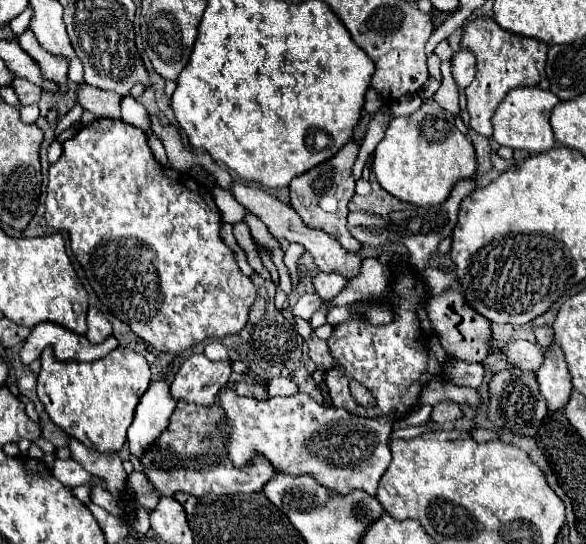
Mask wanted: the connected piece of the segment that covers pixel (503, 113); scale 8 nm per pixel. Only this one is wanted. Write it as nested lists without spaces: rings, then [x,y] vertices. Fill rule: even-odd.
[[[538,86],[514,88],[506,94],[500,102],[496,112],[492,114],[492,138],[500,146],[508,146],[512,150],[528,150],[528,152],[546,152],[556,146],[552,126],[550,126],[550,112],[560,100],[550,92]]]

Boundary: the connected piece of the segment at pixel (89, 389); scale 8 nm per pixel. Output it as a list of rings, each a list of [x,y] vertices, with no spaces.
[[[118,346],[114,352],[88,364],[86,362],[60,362],[54,358],[52,348],[44,348],[40,362],[42,362],[42,370],[38,374],[36,392],[48,416],[52,418],[52,422],[60,426],[72,438],[78,438],[88,448],[94,448],[98,452],[118,452],[122,444],[126,442],[126,430],[132,424],[134,408],[140,402],[140,396],[150,386],[150,366],[146,358],[130,348]]]

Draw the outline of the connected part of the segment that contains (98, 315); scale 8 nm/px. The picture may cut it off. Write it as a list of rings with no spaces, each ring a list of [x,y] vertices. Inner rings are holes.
[[[90,308],[90,310],[88,310],[88,332],[86,332],[86,338],[88,338],[92,344],[100,344],[100,342],[104,342],[110,334],[112,334],[112,326],[110,326],[110,322],[106,320],[106,316],[104,316],[100,310]]]

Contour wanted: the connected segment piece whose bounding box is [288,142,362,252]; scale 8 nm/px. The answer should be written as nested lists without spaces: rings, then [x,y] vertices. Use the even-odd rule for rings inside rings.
[[[348,142],[332,160],[314,166],[312,170],[308,170],[306,174],[294,178],[290,182],[290,206],[298,212],[298,216],[302,218],[302,222],[306,226],[312,226],[316,230],[324,230],[326,234],[330,234],[332,238],[336,238],[340,242],[340,246],[348,252],[358,252],[362,246],[360,242],[356,242],[348,228],[346,228],[346,216],[348,216],[348,202],[354,196],[354,178],[352,178],[352,166],[354,160],[358,156],[360,146],[356,142]],[[322,200],[332,200],[334,206],[332,208],[324,208]]]

